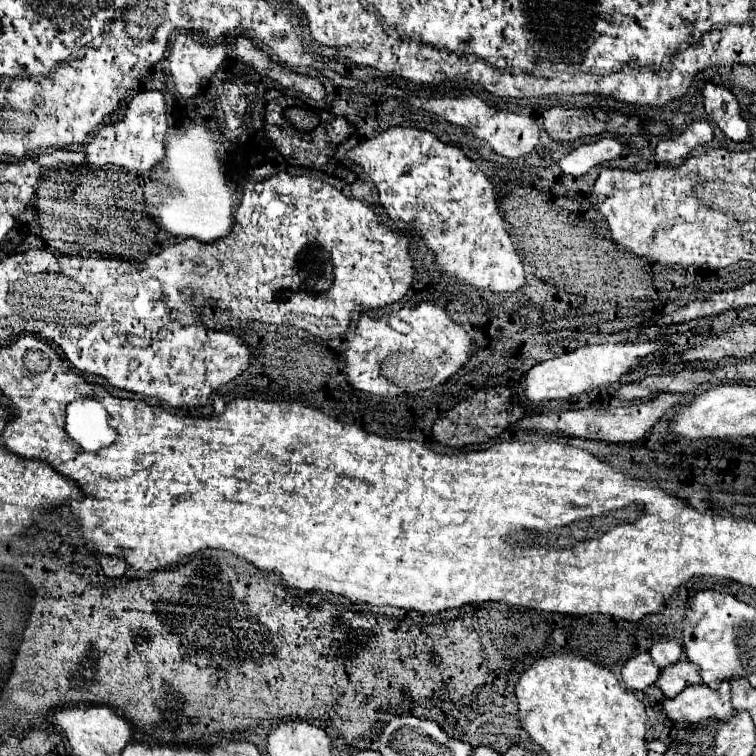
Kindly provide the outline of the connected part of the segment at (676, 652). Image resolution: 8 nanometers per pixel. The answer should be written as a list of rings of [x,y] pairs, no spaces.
[[[678,639],[658,641],[658,643],[652,645],[652,649],[650,649],[650,655],[652,655],[654,663],[656,663],[660,669],[666,669],[666,667],[678,663],[680,653],[682,653],[682,645],[680,645]]]

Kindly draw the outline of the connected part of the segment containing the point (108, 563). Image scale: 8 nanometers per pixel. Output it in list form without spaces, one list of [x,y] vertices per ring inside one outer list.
[[[122,555],[100,557],[100,567],[102,567],[102,573],[108,577],[122,577],[126,571],[126,561]]]

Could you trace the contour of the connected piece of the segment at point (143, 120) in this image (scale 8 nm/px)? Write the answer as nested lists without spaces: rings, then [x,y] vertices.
[[[142,89],[132,99],[128,105],[128,109],[124,118],[106,125],[104,129],[98,132],[92,143],[84,145],[88,147],[88,153],[92,151],[94,155],[100,155],[106,159],[110,159],[110,155],[122,163],[132,163],[132,169],[138,171],[148,171],[152,167],[156,167],[162,157],[164,157],[164,133],[166,127],[169,126],[169,116],[166,112],[165,100],[162,93],[158,90]]]

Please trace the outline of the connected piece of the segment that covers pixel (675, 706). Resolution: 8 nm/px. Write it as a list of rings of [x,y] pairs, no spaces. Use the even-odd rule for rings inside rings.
[[[722,681],[718,689],[702,685],[686,687],[678,697],[664,701],[664,711],[674,721],[692,721],[700,723],[706,719],[724,721],[734,717],[734,705],[730,695],[730,683]]]

